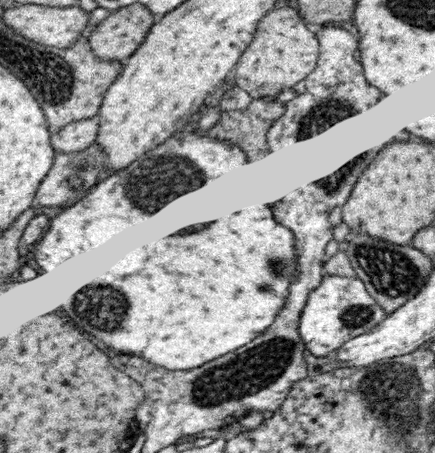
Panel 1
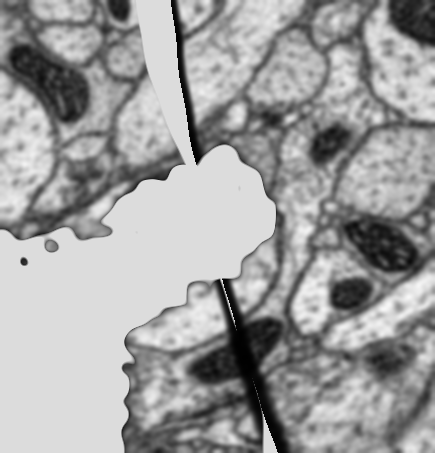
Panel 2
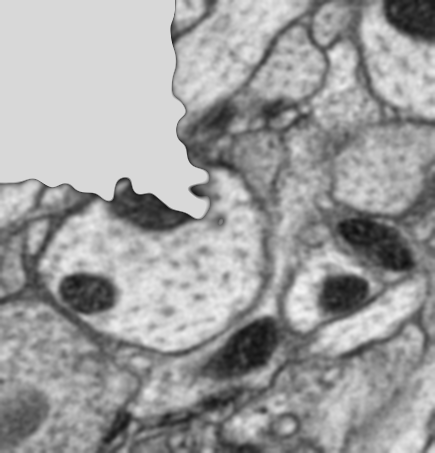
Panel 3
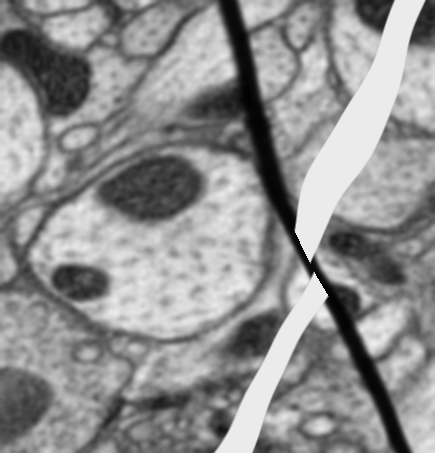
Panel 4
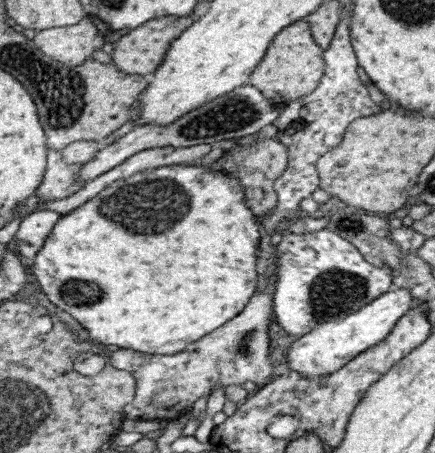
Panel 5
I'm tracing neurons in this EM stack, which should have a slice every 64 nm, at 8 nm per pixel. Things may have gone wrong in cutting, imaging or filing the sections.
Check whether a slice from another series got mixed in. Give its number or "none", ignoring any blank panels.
none

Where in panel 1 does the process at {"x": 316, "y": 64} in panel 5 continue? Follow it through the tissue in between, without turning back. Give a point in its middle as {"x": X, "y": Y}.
{"x": 286, "y": 51}

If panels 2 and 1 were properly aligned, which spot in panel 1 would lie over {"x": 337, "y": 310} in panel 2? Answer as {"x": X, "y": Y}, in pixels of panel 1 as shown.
{"x": 341, "y": 332}

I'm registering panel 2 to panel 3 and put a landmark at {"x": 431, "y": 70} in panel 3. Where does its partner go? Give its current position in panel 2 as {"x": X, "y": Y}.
{"x": 434, "y": 70}

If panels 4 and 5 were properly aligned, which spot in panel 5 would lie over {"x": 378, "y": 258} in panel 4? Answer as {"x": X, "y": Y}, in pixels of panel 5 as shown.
{"x": 386, "y": 244}

